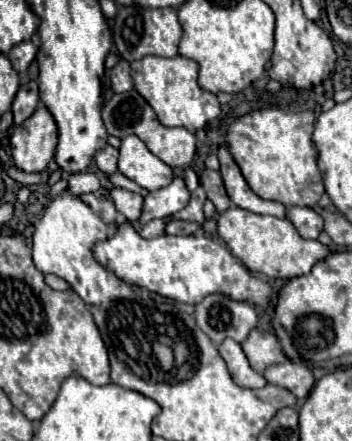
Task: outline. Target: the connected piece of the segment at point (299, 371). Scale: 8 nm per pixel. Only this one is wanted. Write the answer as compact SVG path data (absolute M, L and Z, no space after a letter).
M286 360L280 366L270 366L264 372L264 378L266 378L268 384L286 388L298 400L304 400L314 386L314 376L312 376L310 368L304 366L304 364L292 362L292 360Z

